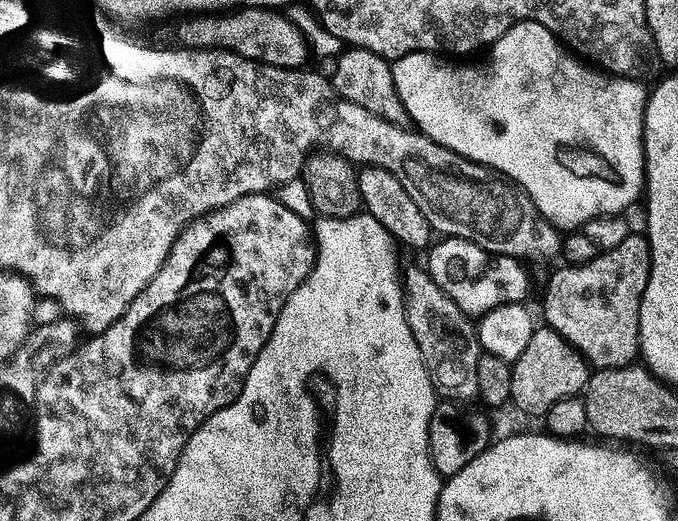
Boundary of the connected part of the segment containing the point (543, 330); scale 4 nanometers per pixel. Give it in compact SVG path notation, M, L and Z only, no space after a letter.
M547 326L535 329L530 346L512 369L512 399L528 416L547 417L558 402L579 397L590 379L590 364L568 344L567 338Z

